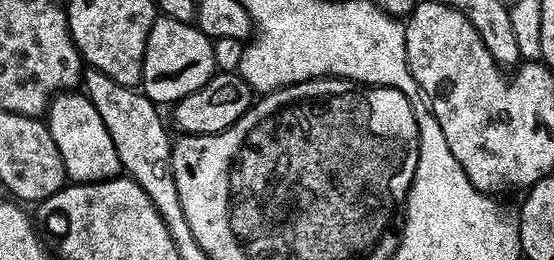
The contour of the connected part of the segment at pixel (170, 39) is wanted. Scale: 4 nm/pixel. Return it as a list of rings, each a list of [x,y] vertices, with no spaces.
[[[158,17],[146,37],[142,65],[142,93],[157,105],[175,105],[182,97],[202,89],[217,74],[212,40],[191,23]]]

